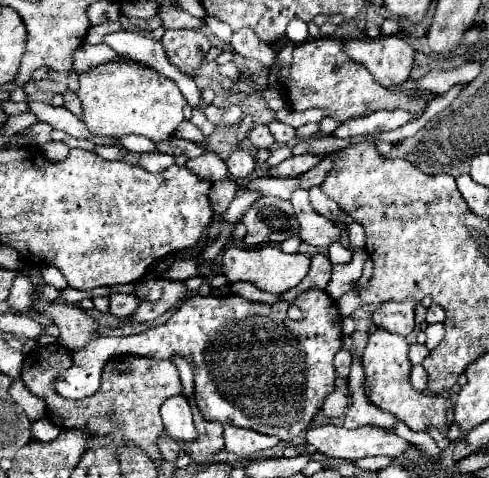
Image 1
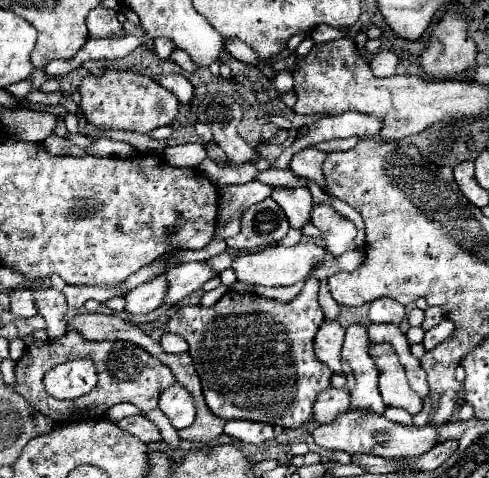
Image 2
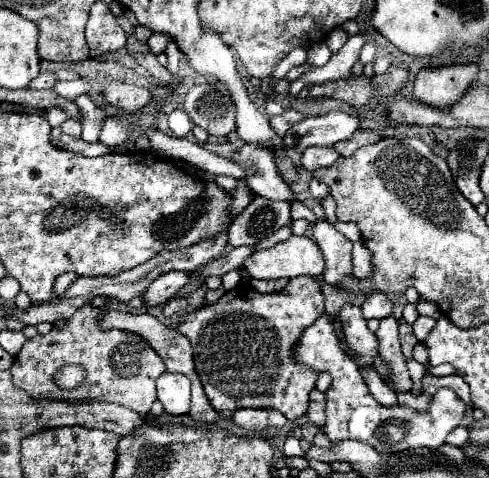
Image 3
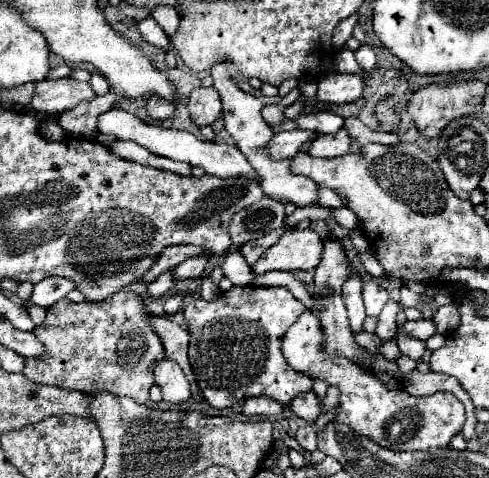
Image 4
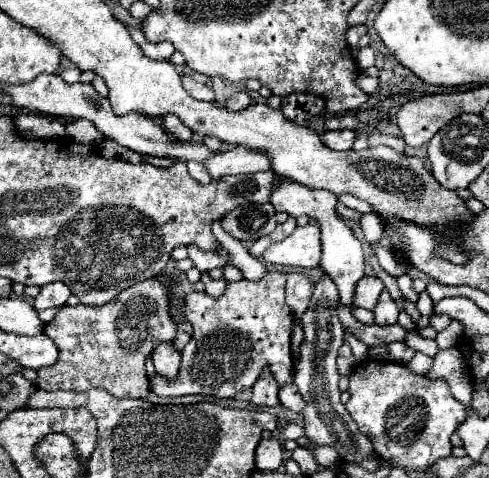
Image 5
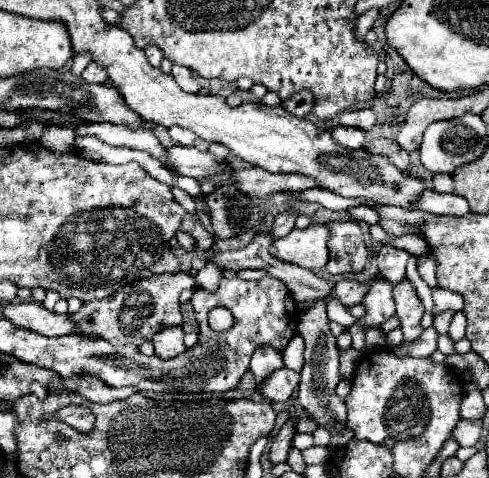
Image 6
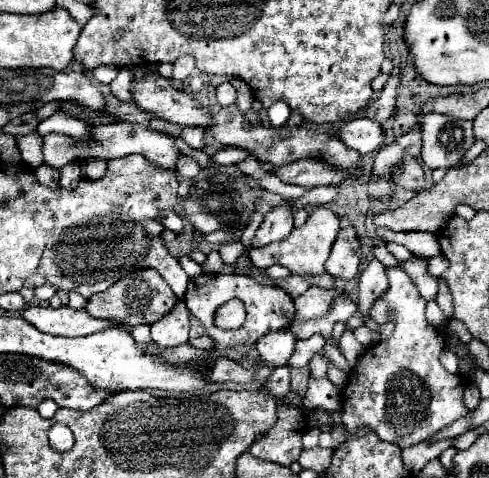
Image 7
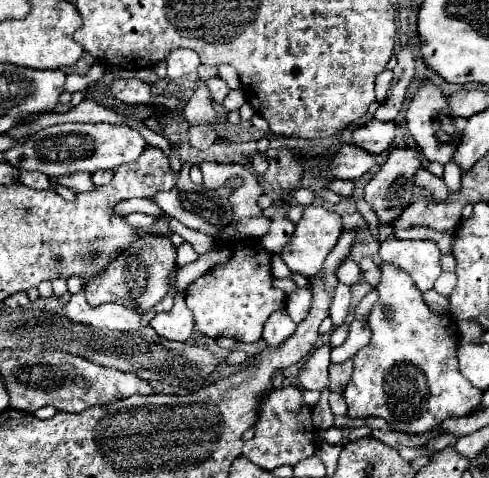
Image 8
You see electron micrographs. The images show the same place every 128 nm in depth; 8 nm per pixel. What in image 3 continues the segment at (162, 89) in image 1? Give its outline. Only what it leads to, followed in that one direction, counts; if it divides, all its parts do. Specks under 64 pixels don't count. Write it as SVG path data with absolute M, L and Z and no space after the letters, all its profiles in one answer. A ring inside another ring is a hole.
M110 82L104 86L104 98L118 110L138 112L144 106L152 102L152 94L146 88L134 86L134 84L122 84L122 82Z

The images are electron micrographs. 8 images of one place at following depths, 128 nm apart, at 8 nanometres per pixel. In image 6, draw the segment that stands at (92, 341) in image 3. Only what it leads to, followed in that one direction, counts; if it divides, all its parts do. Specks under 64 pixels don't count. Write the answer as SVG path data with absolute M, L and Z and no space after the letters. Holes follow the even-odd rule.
M183 271L154 275L134 282L132 288L118 290L108 300L84 302L82 308L76 314L72 314L72 320L80 324L78 334L94 334L112 344L138 346L142 338L150 340L160 328L182 324L178 296L182 290L195 286L195 279ZM68 378L66 388L76 390L86 400L96 402L96 404L108 404L108 402L114 402L120 398L128 398L132 392L136 392L134 388L110 388L96 378L82 378L82 380L80 378Z

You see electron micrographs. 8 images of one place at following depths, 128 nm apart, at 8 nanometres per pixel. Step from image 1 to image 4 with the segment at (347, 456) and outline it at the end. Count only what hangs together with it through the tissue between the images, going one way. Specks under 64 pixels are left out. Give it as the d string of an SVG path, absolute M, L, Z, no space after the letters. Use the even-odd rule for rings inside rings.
M304 310L296 324L288 328L282 340L282 352L288 364L306 376L324 378L328 384L340 388L340 410L336 420L352 426L360 436L388 450L432 450L448 448L450 440L464 426L464 406L448 392L436 392L432 396L412 396L404 388L388 388L374 372L364 372L348 358L324 356L320 350L322 328L318 320Z

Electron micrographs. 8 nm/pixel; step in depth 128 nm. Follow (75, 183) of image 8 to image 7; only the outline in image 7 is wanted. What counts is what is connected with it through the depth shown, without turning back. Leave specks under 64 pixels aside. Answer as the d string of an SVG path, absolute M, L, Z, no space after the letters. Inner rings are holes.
M70 164L70 166L62 168L62 172L60 172L60 184L62 184L62 188L76 188L76 184L80 184L80 180L82 180L80 166Z

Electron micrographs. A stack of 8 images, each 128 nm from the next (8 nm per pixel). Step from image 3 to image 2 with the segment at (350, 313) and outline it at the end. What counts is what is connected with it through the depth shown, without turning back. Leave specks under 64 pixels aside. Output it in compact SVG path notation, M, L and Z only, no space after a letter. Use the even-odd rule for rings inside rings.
M354 322L346 328L346 336L344 336L344 348L342 348L342 368L346 372L346 388L352 396L352 408L364 408L364 410L372 410L382 414L384 412L384 400L378 392L378 372L376 372L376 364L372 364L372 356L368 354L368 346L372 344L368 330L364 324Z

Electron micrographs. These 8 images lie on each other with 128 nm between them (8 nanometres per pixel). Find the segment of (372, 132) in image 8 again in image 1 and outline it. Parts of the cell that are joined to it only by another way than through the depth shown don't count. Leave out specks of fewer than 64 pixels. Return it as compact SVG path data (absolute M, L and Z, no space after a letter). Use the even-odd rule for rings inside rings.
M302 154L302 156L290 156L286 158L284 162L280 162L278 166L270 168L272 176L288 176L288 178L294 178L294 176L300 176L304 174L306 170L318 166L322 160L322 156L316 156L316 154Z

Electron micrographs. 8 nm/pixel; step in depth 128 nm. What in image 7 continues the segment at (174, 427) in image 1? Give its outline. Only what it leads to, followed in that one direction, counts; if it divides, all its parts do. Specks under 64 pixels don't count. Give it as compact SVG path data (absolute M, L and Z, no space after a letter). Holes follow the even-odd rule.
M182 300L176 302L176 308L168 312L168 316L162 316L152 324L152 340L160 346L180 346L188 342L190 332L190 312Z

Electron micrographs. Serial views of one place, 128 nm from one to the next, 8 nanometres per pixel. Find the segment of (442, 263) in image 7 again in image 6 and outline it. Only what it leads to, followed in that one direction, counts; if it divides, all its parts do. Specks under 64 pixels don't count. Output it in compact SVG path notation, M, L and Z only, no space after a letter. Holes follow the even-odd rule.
M418 258L418 272L428 286L436 286L436 262L432 258Z

